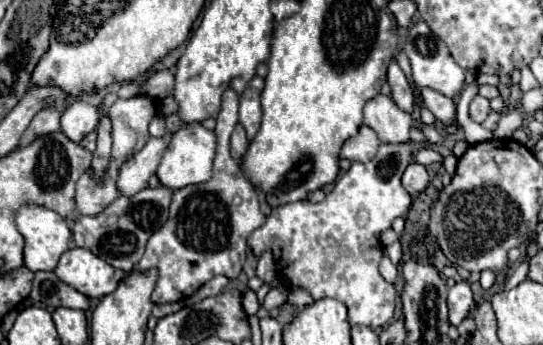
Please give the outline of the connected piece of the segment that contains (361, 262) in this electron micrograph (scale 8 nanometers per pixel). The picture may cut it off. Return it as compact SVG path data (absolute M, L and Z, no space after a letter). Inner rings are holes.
M408 143L400 145L380 145L376 157L370 163L354 161L352 167L334 183L334 189L326 193L326 199L320 203L296 201L274 207L266 223L248 237L248 247L258 259L262 253L270 251L274 255L280 279L288 289L304 289L314 297L314 301L332 297L346 305L350 325L366 325L370 329L386 325L394 315L396 289L392 283L386 283L378 273L380 259L386 255L380 235L392 227L396 217L404 217L410 209L410 195L402 189L400 177L404 169L412 163L412 149Z

